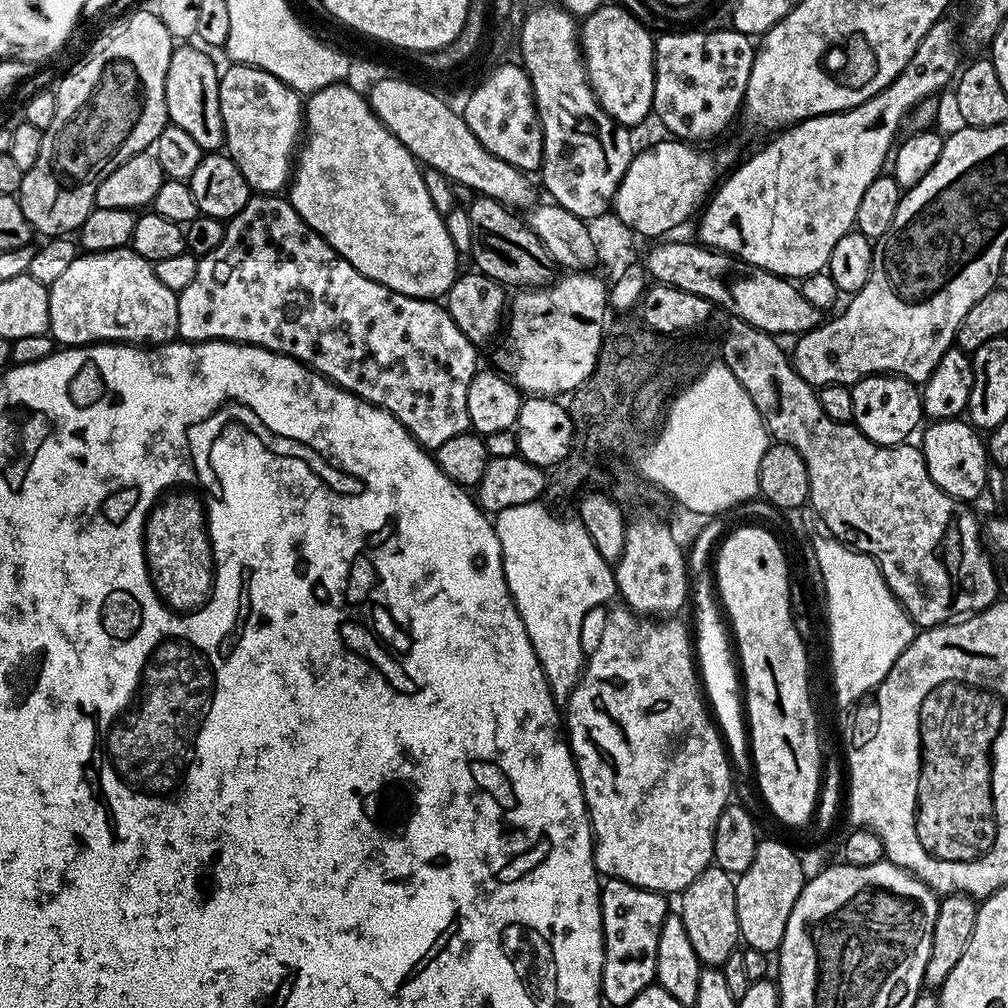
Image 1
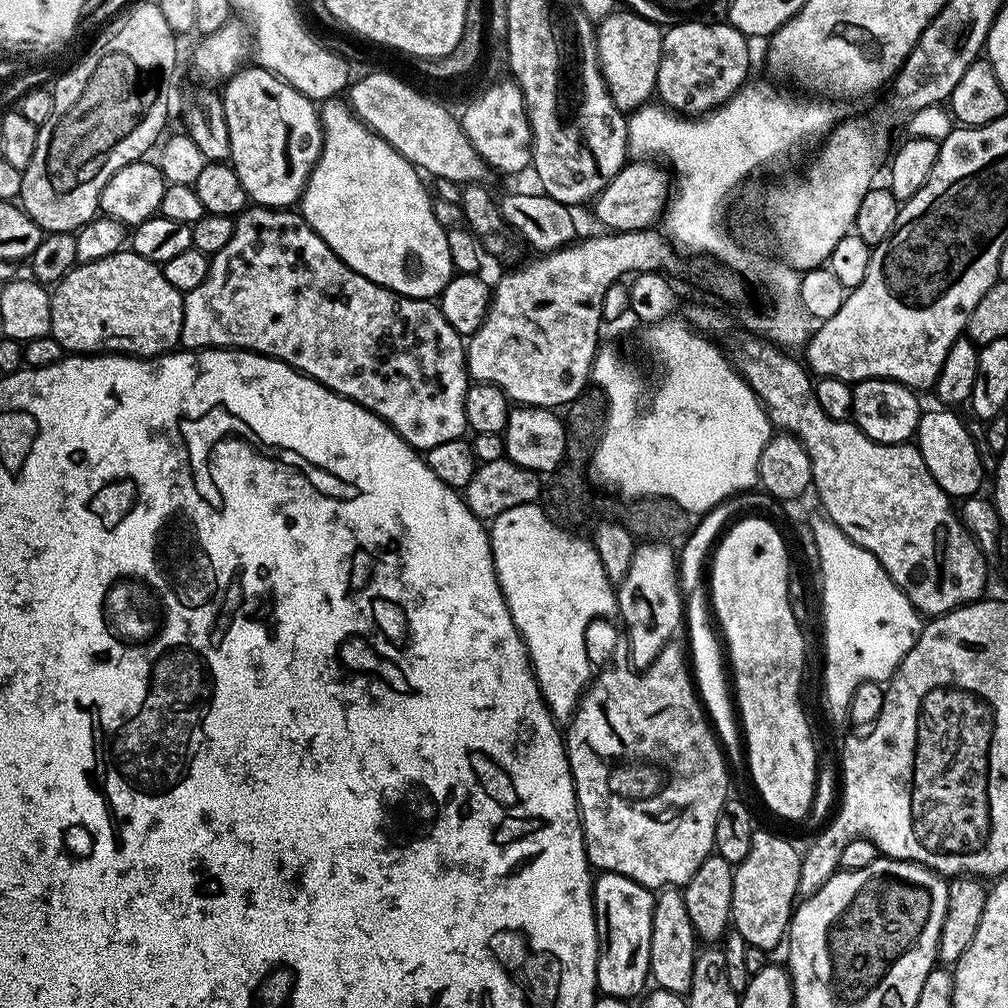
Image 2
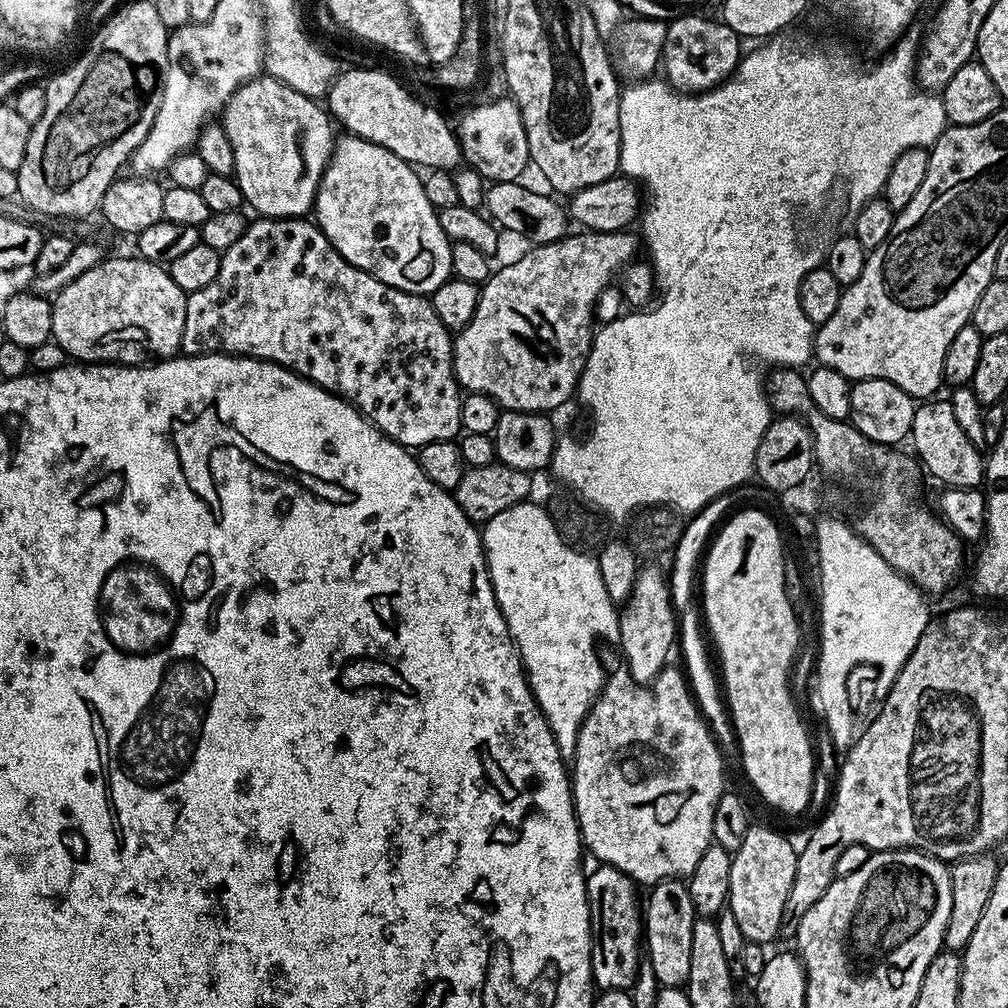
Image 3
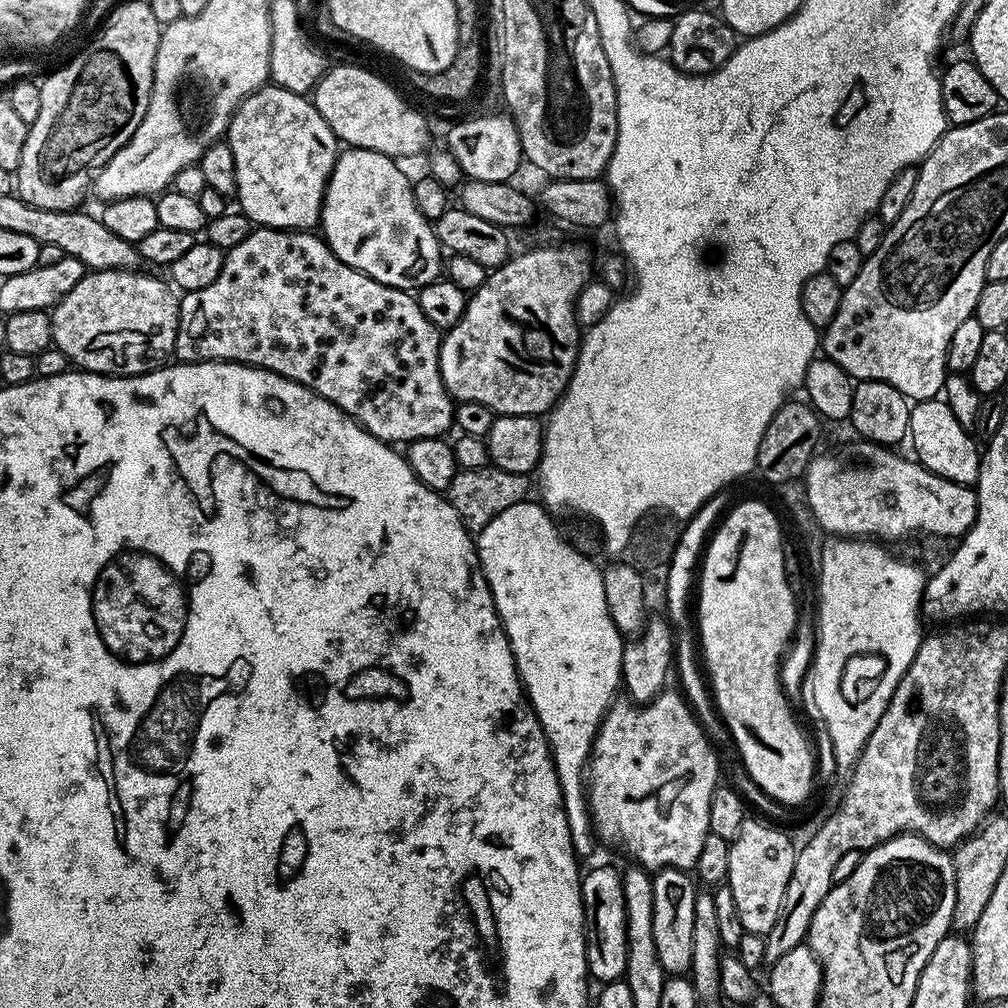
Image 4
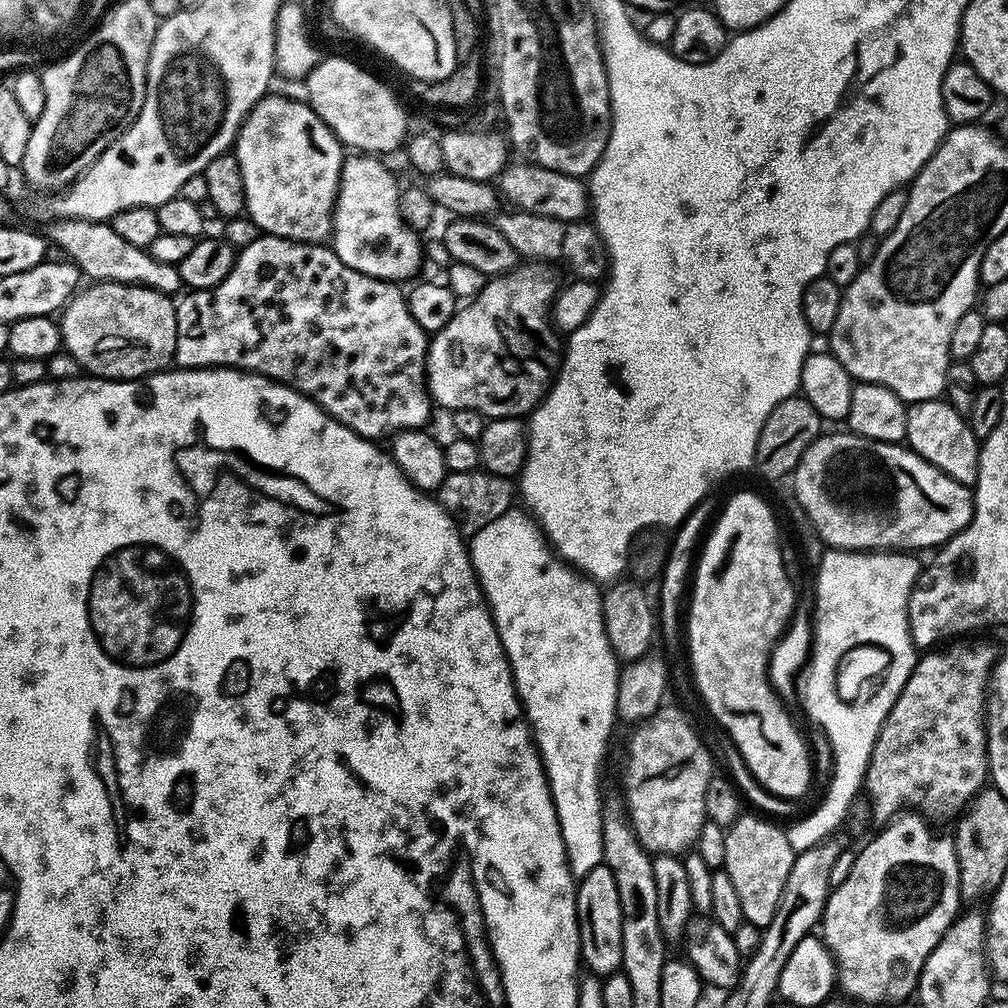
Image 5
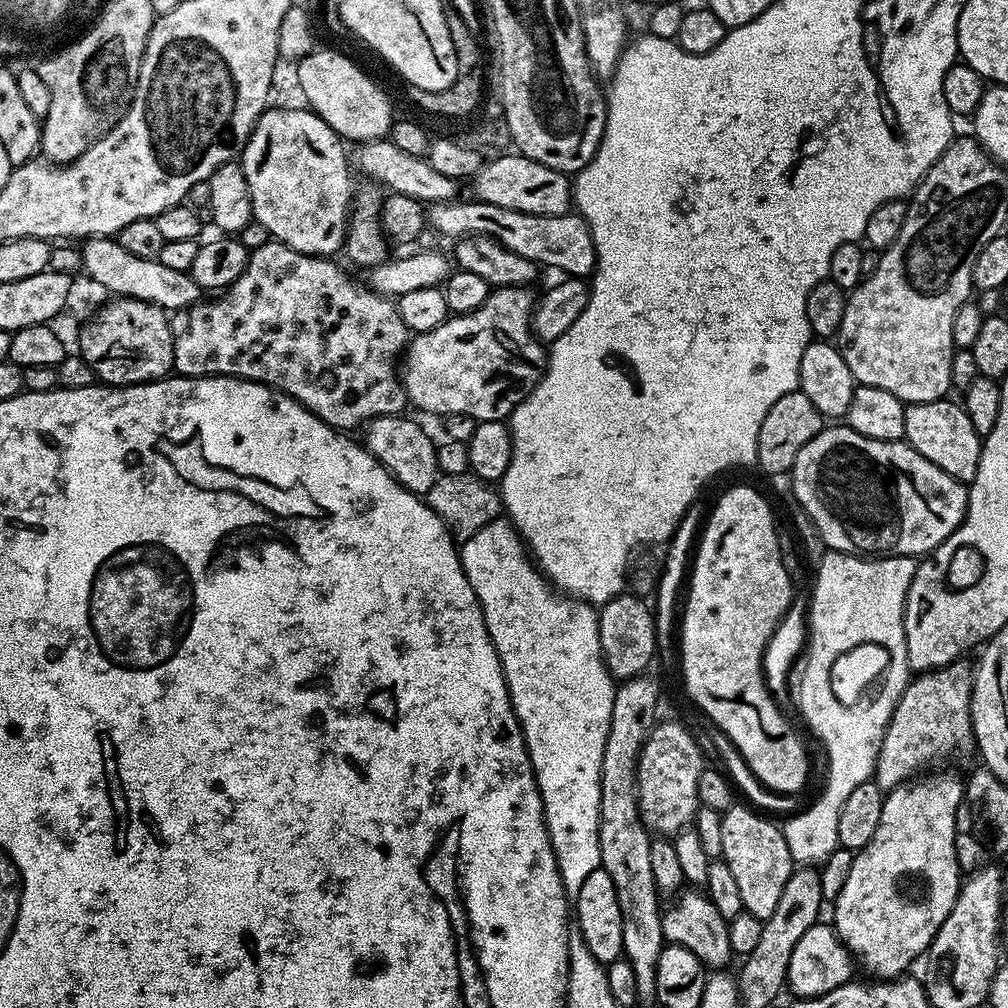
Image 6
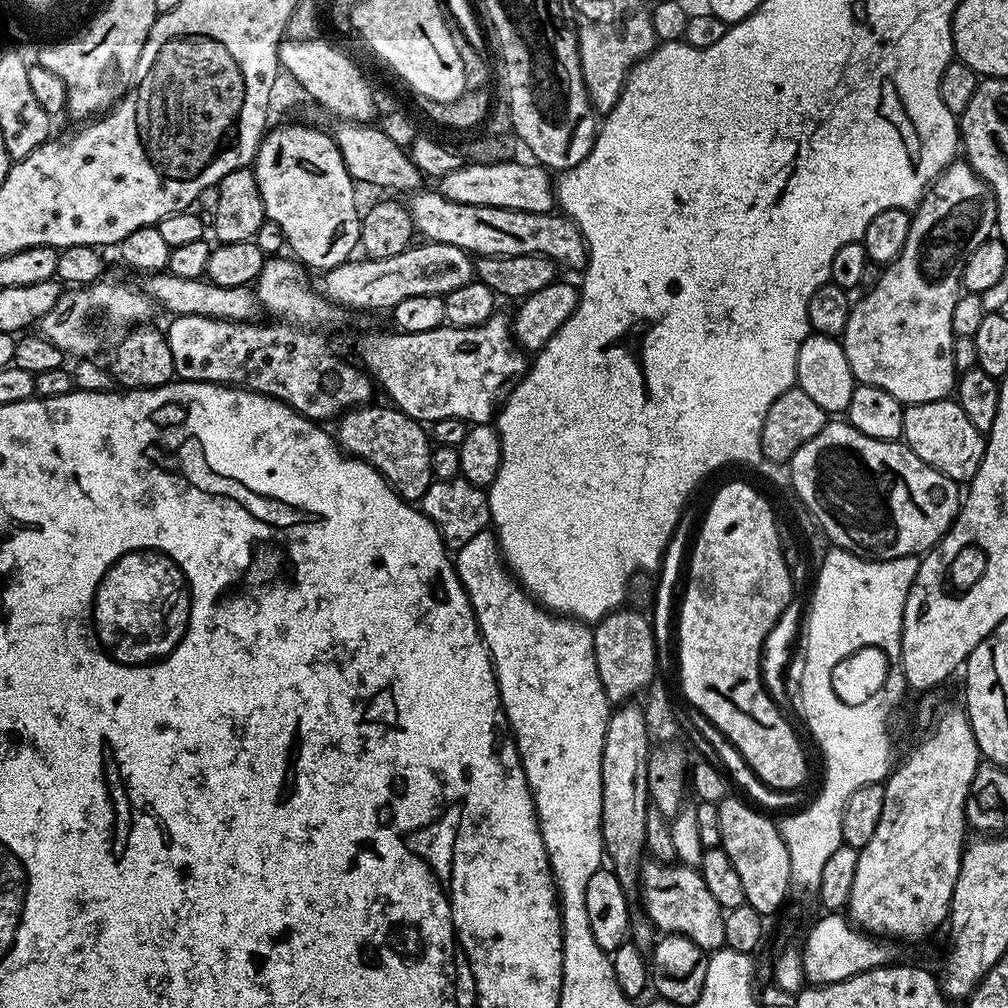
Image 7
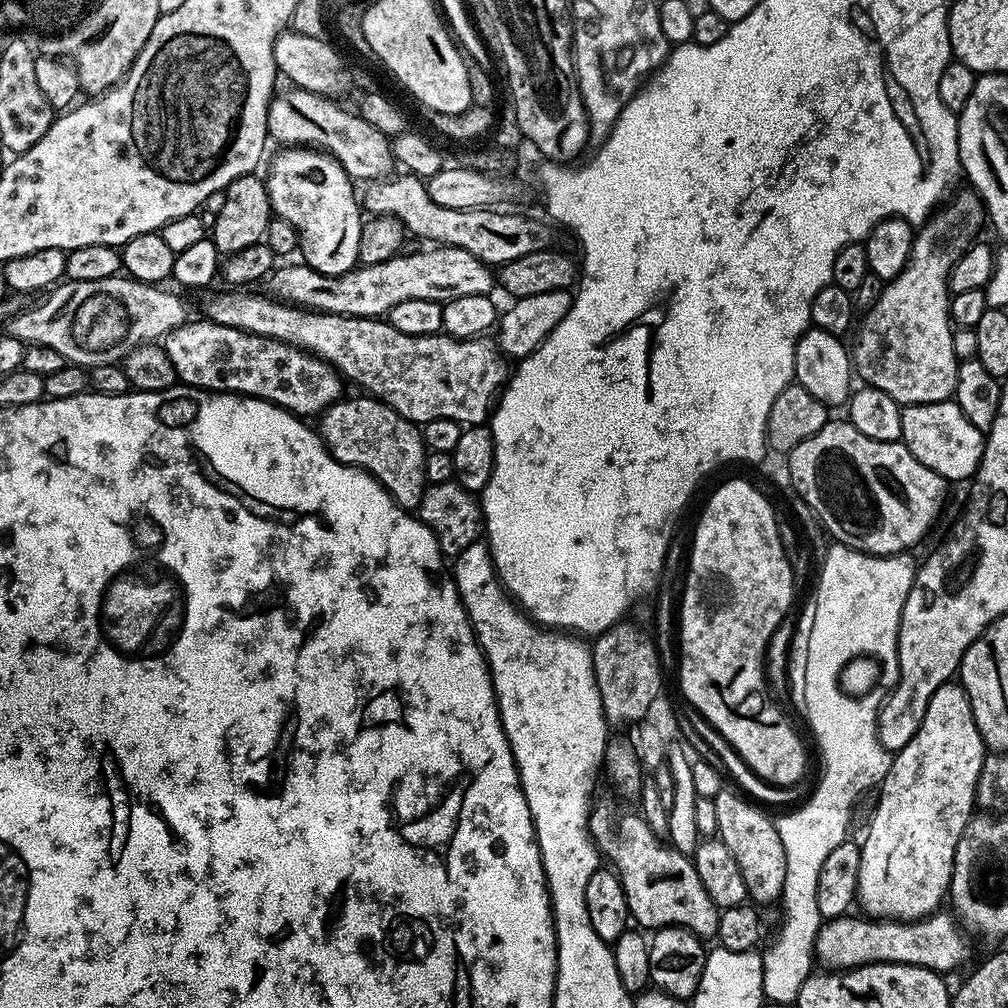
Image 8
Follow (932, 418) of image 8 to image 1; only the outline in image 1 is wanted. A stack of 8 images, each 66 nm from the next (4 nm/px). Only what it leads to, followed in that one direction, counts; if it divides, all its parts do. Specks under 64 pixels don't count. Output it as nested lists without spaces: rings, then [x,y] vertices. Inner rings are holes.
[[[967,422],[944,424],[929,434],[926,451],[932,476],[951,496],[973,502],[972,500],[978,499],[979,496],[984,498],[989,495],[990,470],[993,463],[988,437],[979,428],[973,428]]]

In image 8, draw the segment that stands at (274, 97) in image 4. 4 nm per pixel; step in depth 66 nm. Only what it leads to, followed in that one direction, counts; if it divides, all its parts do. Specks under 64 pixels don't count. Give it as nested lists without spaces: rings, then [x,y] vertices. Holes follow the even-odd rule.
[[[288,146],[280,151],[284,152],[278,153],[273,158],[272,165],[268,168],[268,176],[266,175],[268,197],[272,203],[273,213],[286,218],[299,228],[299,251],[304,252],[303,263],[327,276],[345,276],[357,267],[359,239],[362,238],[365,223],[362,219],[362,204],[358,199],[358,192],[352,189],[353,179],[329,152],[307,146]]]

